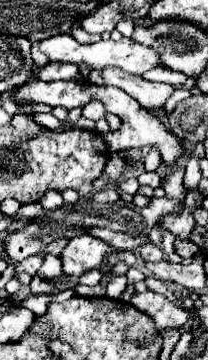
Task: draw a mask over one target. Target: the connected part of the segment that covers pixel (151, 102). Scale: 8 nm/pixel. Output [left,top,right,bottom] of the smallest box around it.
[103,67,175,111]

